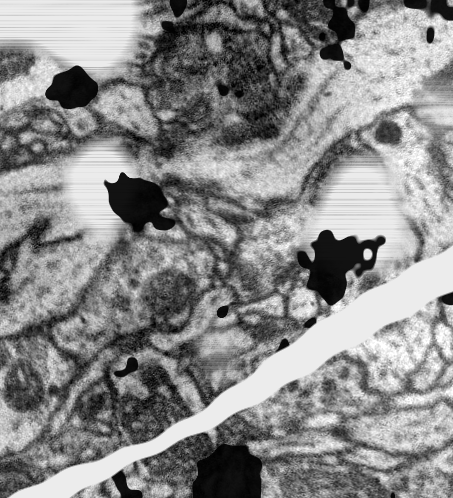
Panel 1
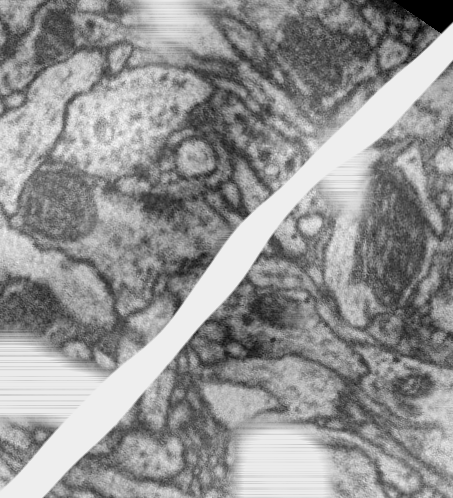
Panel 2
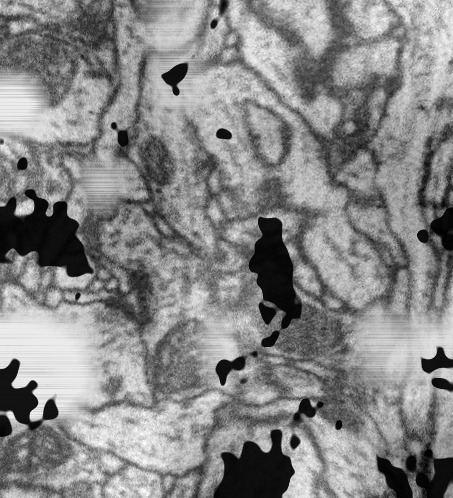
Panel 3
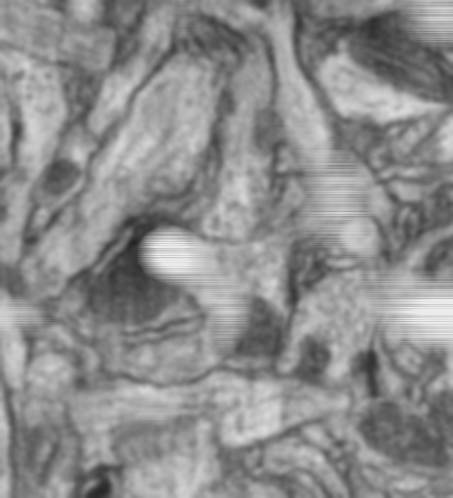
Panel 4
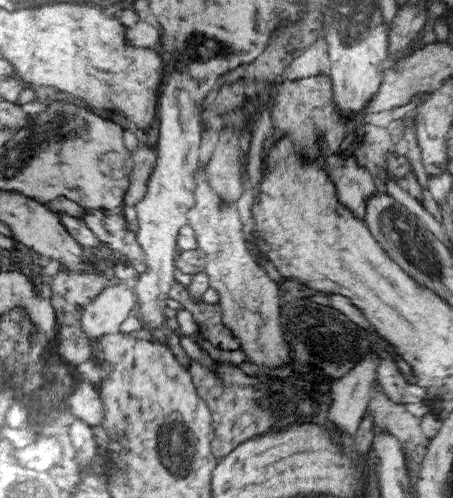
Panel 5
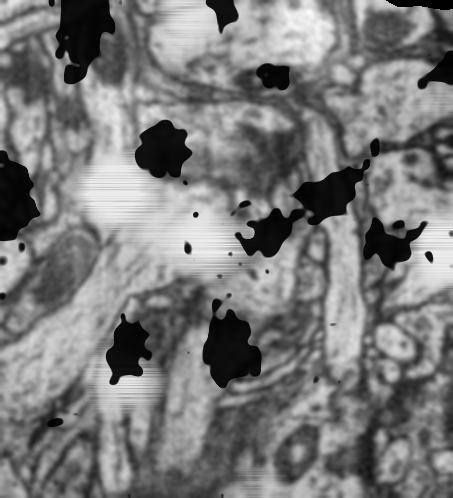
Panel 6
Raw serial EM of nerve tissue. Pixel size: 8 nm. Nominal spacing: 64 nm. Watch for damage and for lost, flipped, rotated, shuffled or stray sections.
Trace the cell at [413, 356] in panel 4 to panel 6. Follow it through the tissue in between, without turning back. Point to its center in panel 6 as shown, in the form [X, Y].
[446, 462]

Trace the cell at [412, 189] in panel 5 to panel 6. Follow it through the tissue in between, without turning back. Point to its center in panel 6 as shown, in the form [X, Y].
[49, 209]

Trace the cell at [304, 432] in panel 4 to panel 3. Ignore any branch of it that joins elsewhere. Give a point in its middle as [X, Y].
[110, 463]

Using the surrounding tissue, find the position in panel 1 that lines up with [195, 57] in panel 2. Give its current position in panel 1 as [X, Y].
[404, 412]

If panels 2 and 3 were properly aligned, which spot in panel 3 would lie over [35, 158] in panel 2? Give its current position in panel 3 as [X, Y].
[150, 409]

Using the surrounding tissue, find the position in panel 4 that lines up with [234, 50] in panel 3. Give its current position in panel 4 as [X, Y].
[182, 33]

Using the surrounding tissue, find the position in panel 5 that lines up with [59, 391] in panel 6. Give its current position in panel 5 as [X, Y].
[421, 374]

